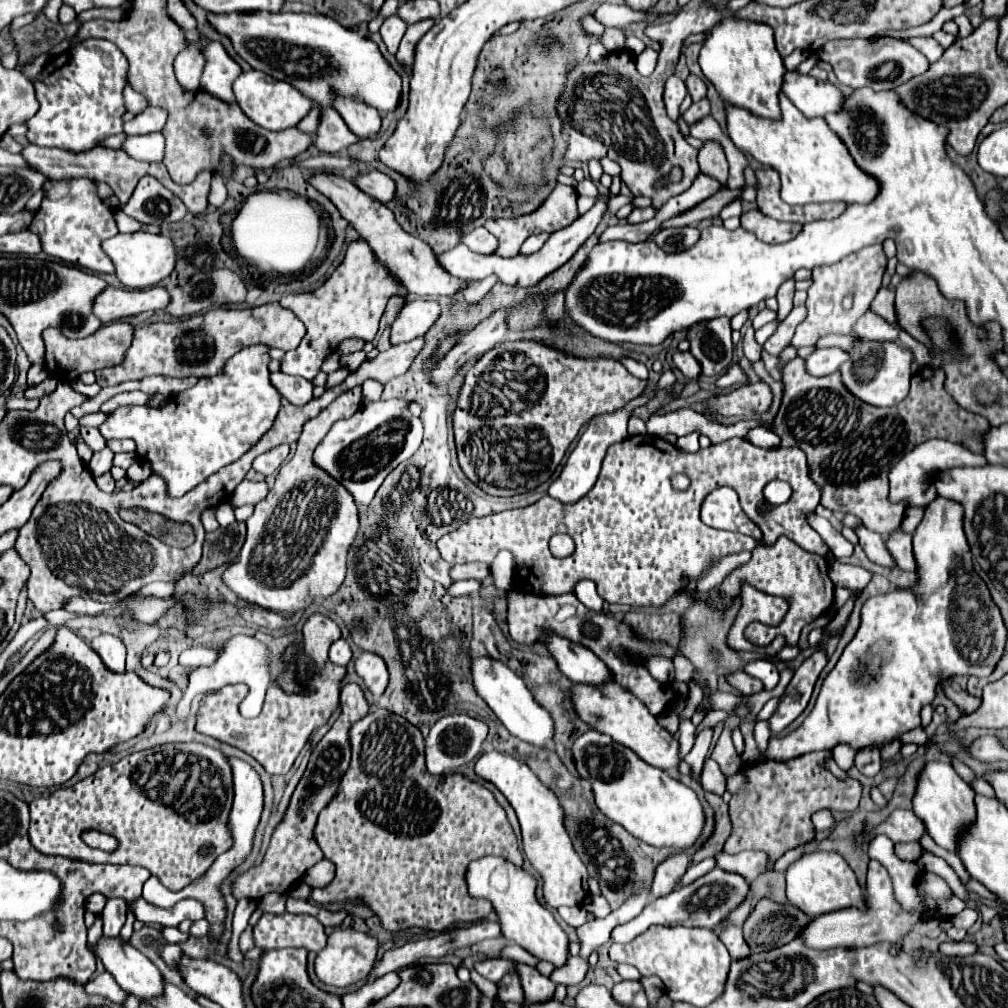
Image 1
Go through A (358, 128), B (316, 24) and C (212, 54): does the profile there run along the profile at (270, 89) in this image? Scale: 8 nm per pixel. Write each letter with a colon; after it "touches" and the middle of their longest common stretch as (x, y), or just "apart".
A: apart
B: touches (286, 82)
C: touches (233, 87)

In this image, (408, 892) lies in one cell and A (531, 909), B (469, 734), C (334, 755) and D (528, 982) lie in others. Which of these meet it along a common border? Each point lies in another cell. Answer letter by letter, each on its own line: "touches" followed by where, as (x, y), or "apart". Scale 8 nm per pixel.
A: touches (480, 858)
B: touches (426, 767)
C: touches (338, 785)
D: apart

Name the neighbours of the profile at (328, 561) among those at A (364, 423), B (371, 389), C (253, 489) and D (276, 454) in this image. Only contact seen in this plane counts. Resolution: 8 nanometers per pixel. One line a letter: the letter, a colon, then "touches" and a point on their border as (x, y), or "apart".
A: touches (324, 470)
B: touches (361, 394)
C: touches (262, 499)
D: touches (281, 465)

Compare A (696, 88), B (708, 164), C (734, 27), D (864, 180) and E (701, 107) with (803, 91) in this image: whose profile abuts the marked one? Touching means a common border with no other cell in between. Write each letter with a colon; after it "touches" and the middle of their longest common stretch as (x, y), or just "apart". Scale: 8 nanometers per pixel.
A: apart
B: apart
C: touches (783, 81)
D: touches (798, 107)
E: apart

